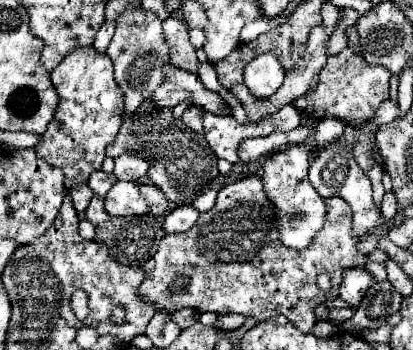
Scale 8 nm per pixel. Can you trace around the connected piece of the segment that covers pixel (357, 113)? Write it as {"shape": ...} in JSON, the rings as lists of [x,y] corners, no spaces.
{"shape":[[[351,31],[353,41],[347,43],[343,53],[329,57],[327,65],[319,73],[319,85],[313,93],[303,95],[301,99],[293,101],[293,105],[299,107],[299,111],[307,111],[309,117],[317,119],[341,119],[353,127],[359,123],[365,123],[375,115],[379,109],[381,101],[389,97],[389,77],[391,73],[385,71],[385,67],[369,65],[365,59],[361,59],[361,53],[357,51],[357,41],[355,41],[355,31]]]}

